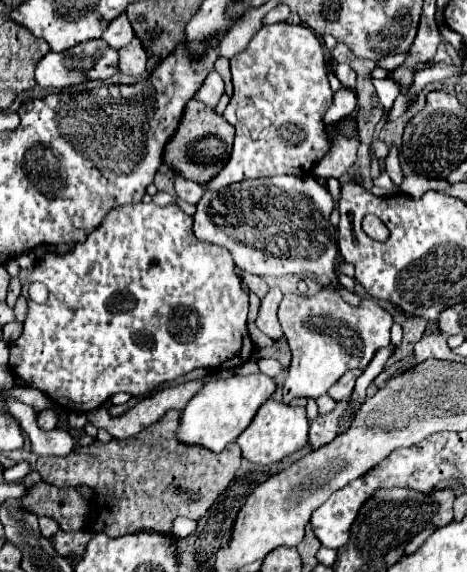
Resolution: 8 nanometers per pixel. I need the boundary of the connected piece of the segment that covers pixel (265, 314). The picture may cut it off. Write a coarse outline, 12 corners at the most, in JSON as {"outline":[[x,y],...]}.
{"outline":[[270,288],[262,298],[256,318],[258,328],[272,340],[282,338],[276,316],[280,288]]}

